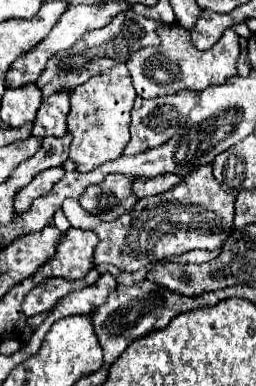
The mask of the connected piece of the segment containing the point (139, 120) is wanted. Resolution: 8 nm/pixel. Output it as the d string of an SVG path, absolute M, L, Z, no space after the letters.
M181 92L179 96L161 96L161 98L135 98L133 110L131 110L131 140L123 148L123 156L135 156L139 152L145 152L147 148L155 148L159 144L165 144L169 136L173 136L175 128L181 128L187 120L187 114L197 104L199 94Z

